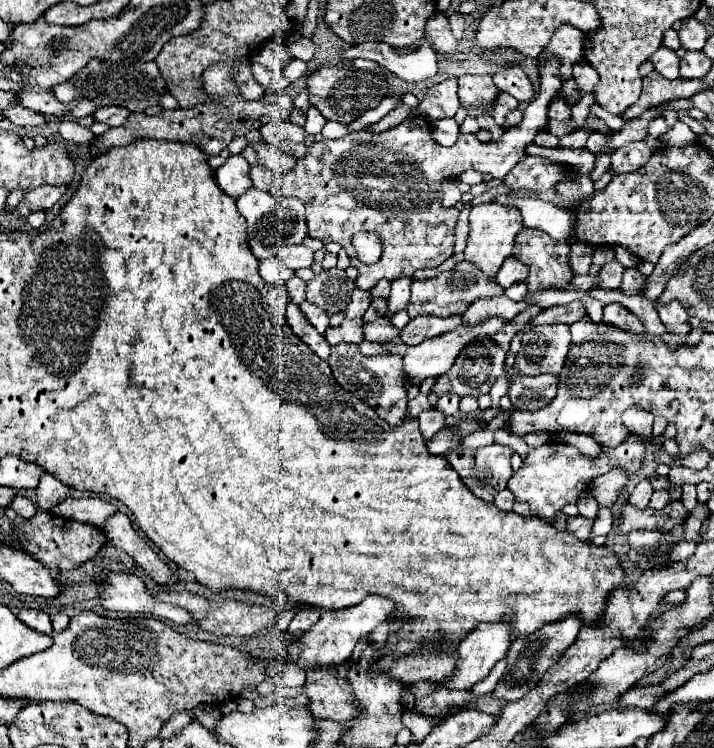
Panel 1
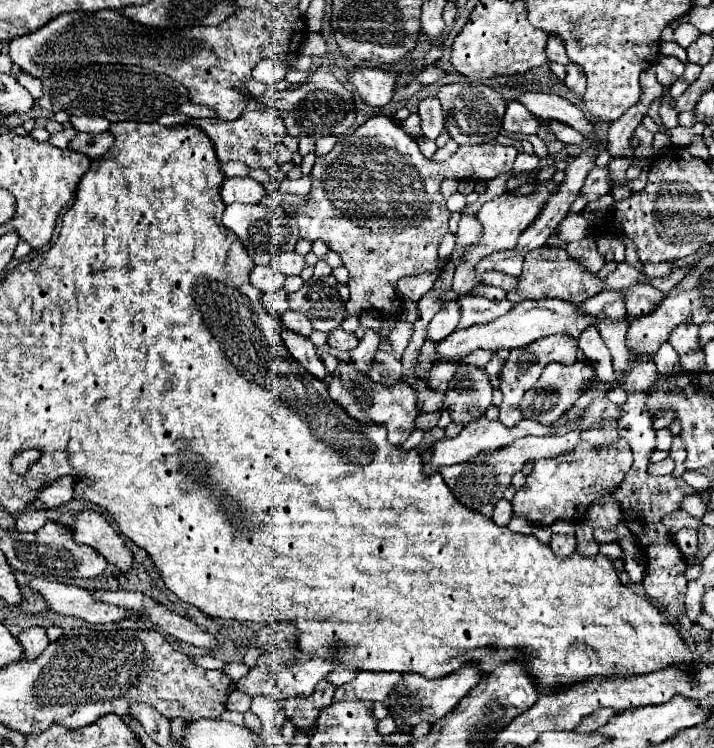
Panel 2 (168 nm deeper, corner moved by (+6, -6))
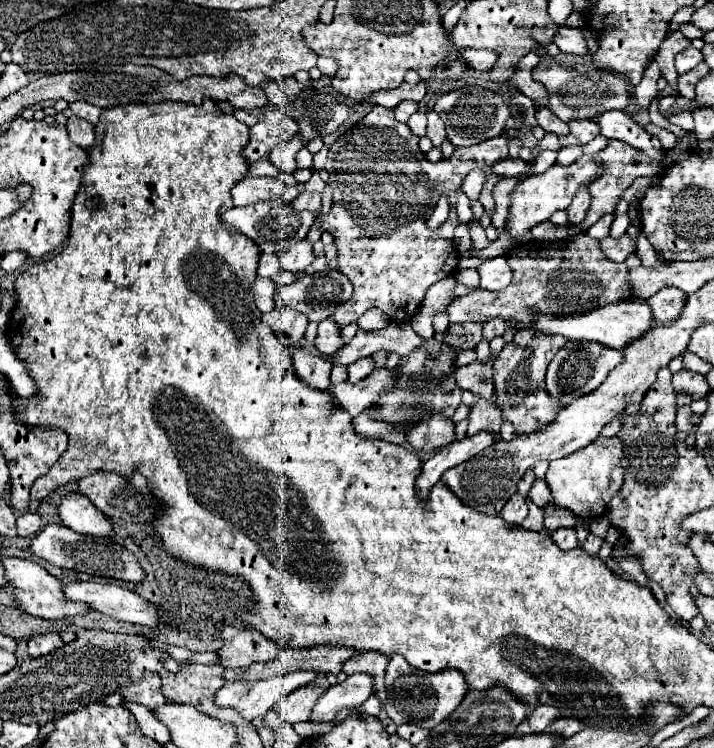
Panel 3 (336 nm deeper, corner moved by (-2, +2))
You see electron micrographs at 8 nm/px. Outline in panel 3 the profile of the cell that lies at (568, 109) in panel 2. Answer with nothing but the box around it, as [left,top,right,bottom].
[596,111,662,161]

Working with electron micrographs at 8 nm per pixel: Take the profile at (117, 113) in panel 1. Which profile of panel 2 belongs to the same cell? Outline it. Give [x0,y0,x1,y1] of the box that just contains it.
[70,115,112,133]

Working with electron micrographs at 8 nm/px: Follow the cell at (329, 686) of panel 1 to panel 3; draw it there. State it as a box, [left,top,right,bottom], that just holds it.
[276,691,314,723]

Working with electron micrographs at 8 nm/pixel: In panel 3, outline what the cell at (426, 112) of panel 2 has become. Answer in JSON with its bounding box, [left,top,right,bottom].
[426,111,446,147]

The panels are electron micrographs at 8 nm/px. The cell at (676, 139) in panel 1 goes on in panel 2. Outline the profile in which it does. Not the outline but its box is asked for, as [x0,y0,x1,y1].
[660,95,678,129]

